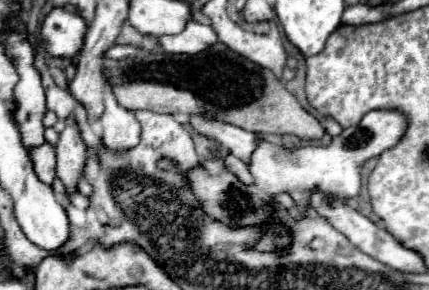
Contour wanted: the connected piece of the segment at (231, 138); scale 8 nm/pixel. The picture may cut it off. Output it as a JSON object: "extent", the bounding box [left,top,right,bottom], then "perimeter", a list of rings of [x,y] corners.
{"extent":[190,115,276,163],"perimeter":[[[192,115],[192,117],[190,117],[190,125],[192,125],[198,133],[202,133],[202,135],[208,135],[208,137],[216,139],[222,147],[226,147],[232,155],[236,155],[236,157],[238,157],[238,159],[242,159],[244,163],[250,163],[252,153],[254,153],[254,149],[256,149],[256,145],[258,145],[258,141],[260,141],[260,139],[276,143],[276,141],[272,139],[272,135],[248,133],[248,131],[244,131],[244,129],[240,129],[240,127],[234,127],[234,125],[228,125],[228,123],[218,123],[218,121],[212,121],[212,119],[202,119],[202,117],[198,117],[198,115]]]}

